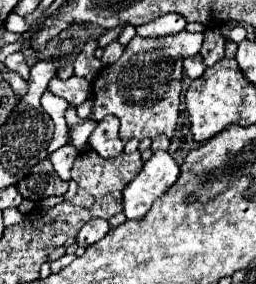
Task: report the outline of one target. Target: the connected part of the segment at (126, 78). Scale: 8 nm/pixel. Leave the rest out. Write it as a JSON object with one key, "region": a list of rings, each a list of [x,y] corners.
{"region":[[[179,31],[175,35],[145,39],[135,35],[121,55],[121,59],[105,67],[93,81],[93,119],[101,121],[105,115],[115,115],[121,121],[121,139],[153,139],[163,133],[173,137],[179,117],[179,95],[183,77],[183,59],[197,55],[203,43],[203,33]]]}

